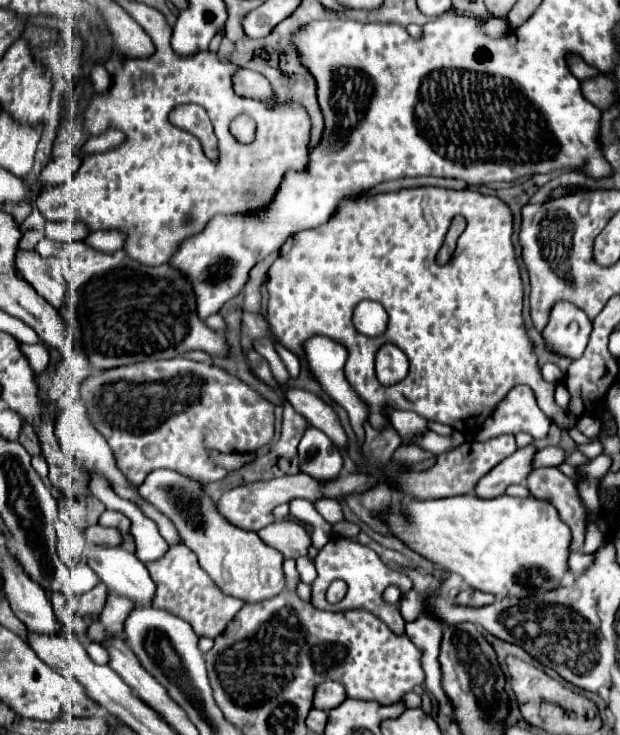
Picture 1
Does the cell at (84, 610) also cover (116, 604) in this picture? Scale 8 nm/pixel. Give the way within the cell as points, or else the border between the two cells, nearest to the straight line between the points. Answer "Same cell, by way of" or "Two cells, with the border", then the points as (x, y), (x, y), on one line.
Two cells, with the border (93, 619), (96, 616), (98, 616), (98, 612), (101, 612), (103, 610), (107, 595), (109, 593)

